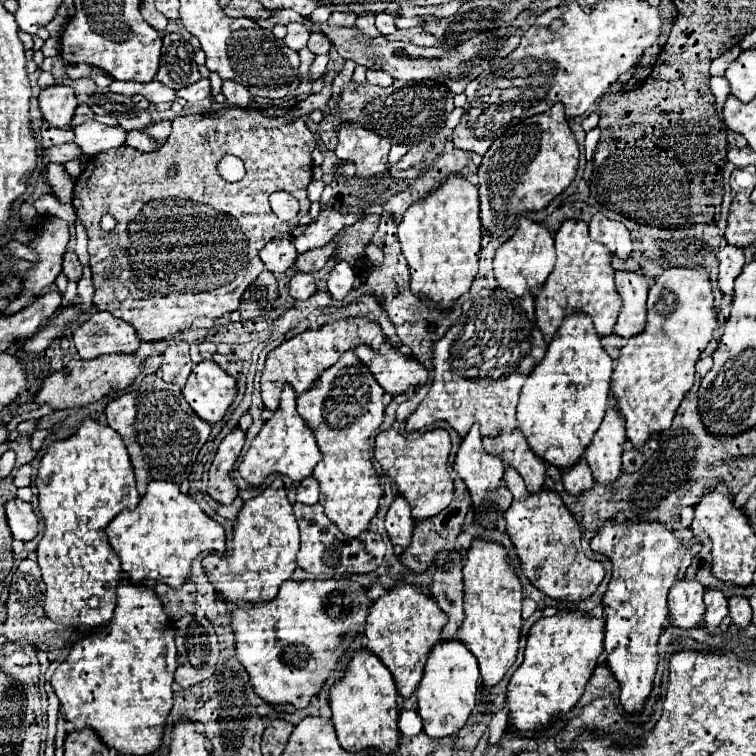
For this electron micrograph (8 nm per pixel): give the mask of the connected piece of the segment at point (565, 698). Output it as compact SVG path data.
M559 610L555 616L537 620L527 636L525 660L509 682L509 722L525 736L545 728L553 718L567 714L583 694L597 658L603 652L605 620L581 610Z

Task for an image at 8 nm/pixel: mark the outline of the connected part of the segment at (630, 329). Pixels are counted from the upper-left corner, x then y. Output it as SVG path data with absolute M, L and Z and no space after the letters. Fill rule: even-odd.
M617 270L615 272L615 284L617 292L623 298L623 308L619 312L619 320L615 324L615 334L623 338L631 338L645 328L645 302L647 302L647 290L649 290L649 278L641 272L629 272L629 270Z

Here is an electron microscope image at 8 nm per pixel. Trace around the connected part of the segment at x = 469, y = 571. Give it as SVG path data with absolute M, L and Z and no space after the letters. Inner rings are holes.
M475 538L465 556L463 568L465 582L465 620L457 632L457 640L461 640L469 652L475 654L479 662L479 670L483 676L483 684L497 684L505 672L513 666L519 646L521 634L521 600L523 590L519 576L509 564L509 556L503 544L487 542Z

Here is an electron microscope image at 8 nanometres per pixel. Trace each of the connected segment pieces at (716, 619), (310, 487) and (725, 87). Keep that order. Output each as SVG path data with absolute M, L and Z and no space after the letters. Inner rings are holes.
M709 588L709 590L705 590L705 606L707 606L707 612L705 612L703 622L705 622L707 630L715 634L715 630L719 628L723 618L729 614L727 598L725 598L725 594L721 590Z
M307 476L297 488L297 502L303 504L315 504L319 500L319 482L313 476Z
M711 78L711 90L716 100L716 108L719 118L723 120L723 106L725 104L725 96L729 94L729 82L727 78Z

